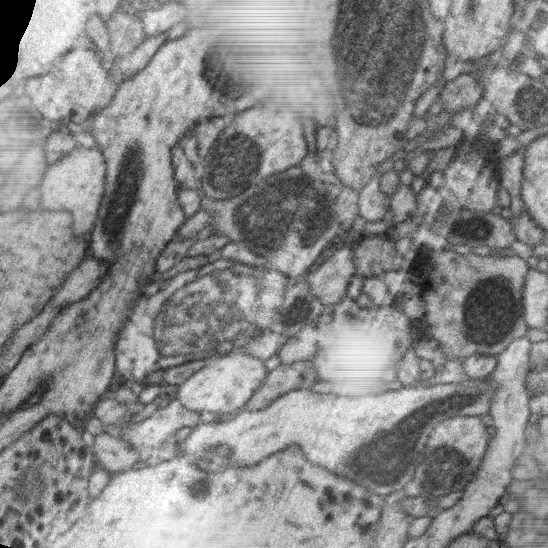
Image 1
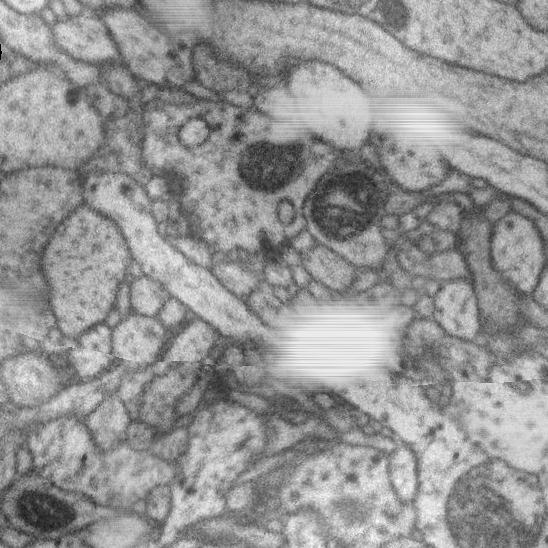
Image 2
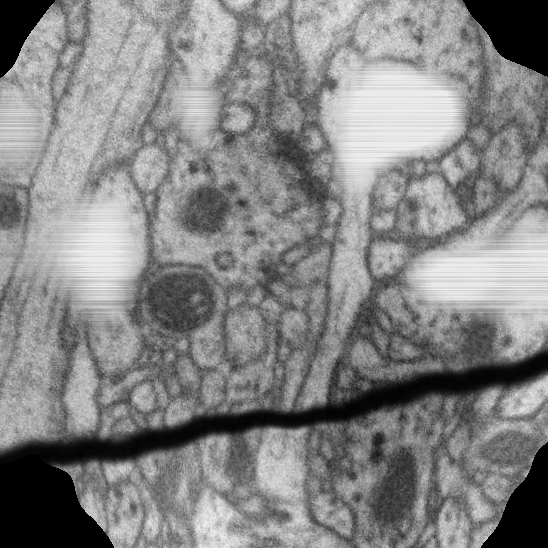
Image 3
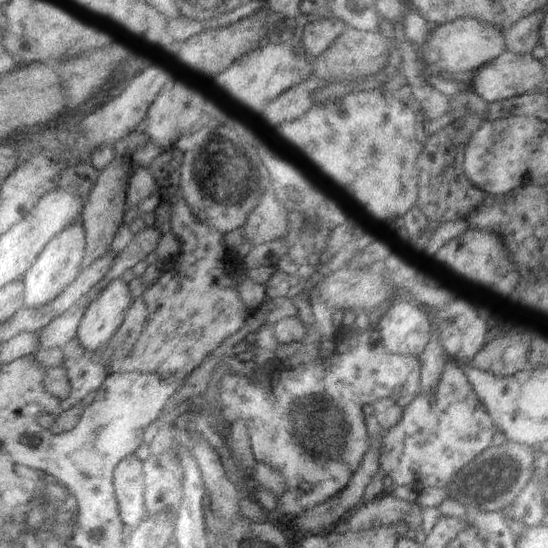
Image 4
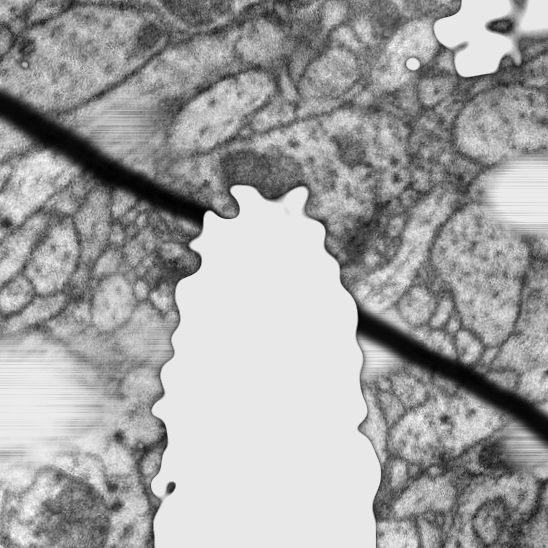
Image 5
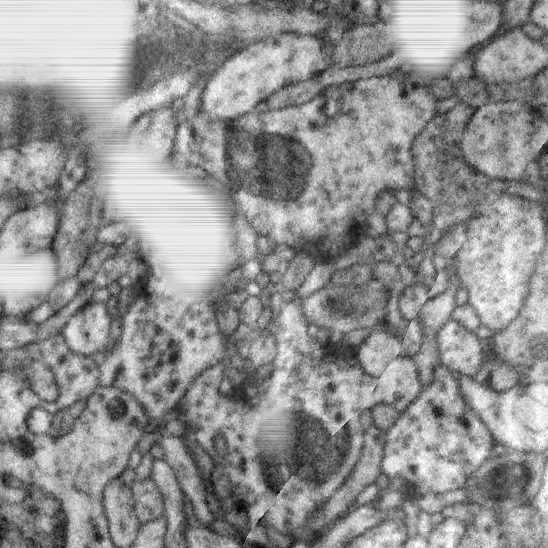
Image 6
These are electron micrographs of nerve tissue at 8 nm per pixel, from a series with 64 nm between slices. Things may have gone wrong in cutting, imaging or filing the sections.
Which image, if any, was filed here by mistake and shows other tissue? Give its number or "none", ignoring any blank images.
1

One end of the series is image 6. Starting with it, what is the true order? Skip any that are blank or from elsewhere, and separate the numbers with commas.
6, 4, 5, 2, 3

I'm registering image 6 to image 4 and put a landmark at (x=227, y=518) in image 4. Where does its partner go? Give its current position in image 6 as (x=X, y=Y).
(x=211, y=542)

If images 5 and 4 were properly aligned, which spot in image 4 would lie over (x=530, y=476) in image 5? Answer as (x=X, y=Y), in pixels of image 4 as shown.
(x=500, y=518)

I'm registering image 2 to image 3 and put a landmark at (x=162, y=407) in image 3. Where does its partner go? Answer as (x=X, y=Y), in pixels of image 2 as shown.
(x=443, y=243)

